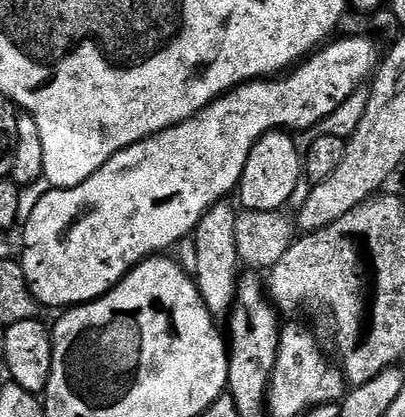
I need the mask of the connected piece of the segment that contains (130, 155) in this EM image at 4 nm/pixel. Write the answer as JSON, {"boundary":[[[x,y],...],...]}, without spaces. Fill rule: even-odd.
{"boundary":[[[345,36],[336,40],[302,60],[284,78],[247,80],[230,92],[224,92],[191,118],[121,148],[101,169],[91,174],[87,182],[74,188],[53,188],[42,194],[35,210],[31,210],[31,218],[23,221],[25,249],[19,255],[25,280],[38,305],[64,310],[98,300],[135,265],[172,249],[185,236],[196,233],[197,223],[209,209],[222,203],[228,197],[225,195],[240,185],[247,158],[261,136],[274,130],[313,128],[334,115],[353,92],[373,78],[381,62],[381,52],[379,54],[376,44],[365,36]]]}

